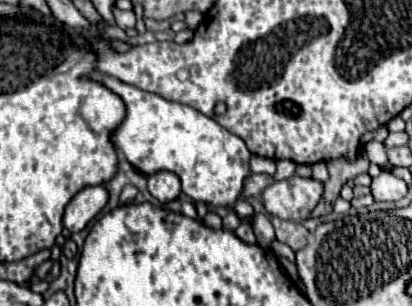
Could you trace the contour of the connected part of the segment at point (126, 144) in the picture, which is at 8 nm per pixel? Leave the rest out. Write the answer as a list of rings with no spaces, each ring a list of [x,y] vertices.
[[[94,72],[90,78],[108,86],[126,104],[126,118],[112,134],[112,142],[124,152],[126,160],[134,168],[144,174],[170,170],[180,176],[184,194],[192,200],[206,202],[210,206],[234,206],[234,202],[240,198],[244,178],[250,174],[250,152],[246,150],[242,138],[186,104],[168,102],[158,94],[144,92],[100,72]]]

